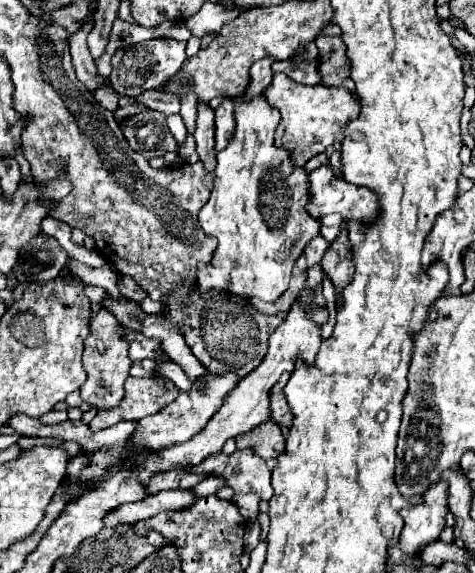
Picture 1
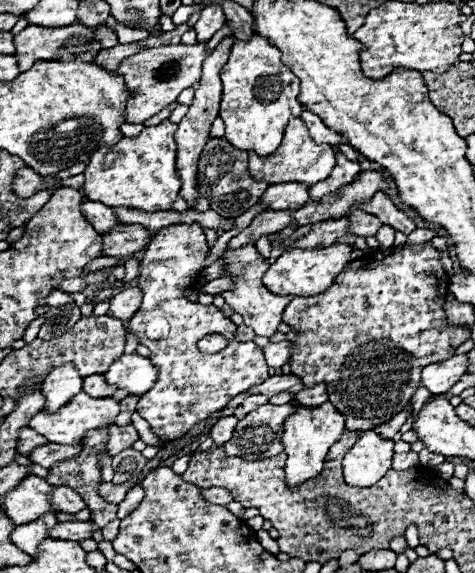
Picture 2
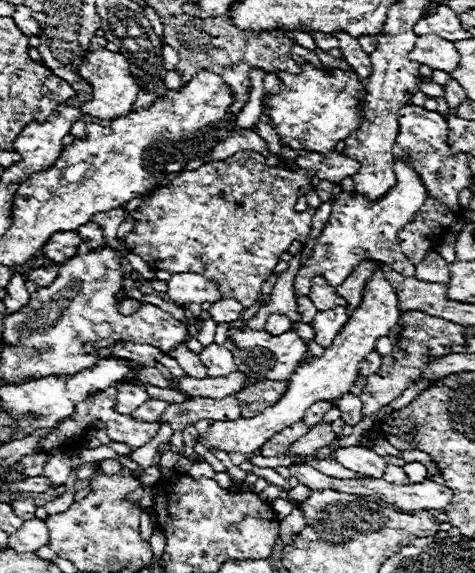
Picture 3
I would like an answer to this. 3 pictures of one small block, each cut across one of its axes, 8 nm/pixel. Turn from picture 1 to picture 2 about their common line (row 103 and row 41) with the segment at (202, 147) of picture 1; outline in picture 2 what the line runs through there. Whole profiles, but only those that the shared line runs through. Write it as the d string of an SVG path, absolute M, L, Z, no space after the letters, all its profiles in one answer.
M206 6L200 12L200 20L194 26L194 30L198 32L198 42L210 40L224 26L224 22L226 22L226 16L220 6Z

